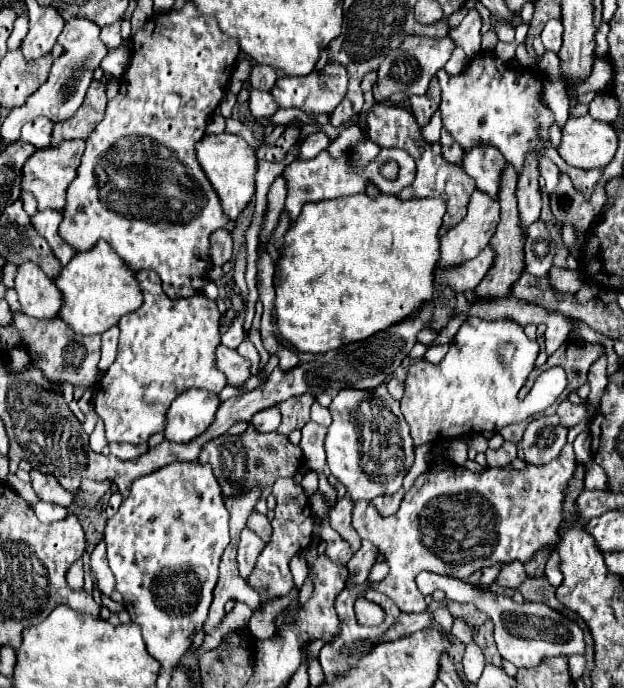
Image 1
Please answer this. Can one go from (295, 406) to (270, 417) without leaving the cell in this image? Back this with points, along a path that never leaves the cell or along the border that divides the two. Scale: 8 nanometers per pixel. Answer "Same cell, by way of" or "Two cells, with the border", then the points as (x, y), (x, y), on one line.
Two cells, with the border (277, 431), (277, 428), (279, 428), (281, 421), (280, 410), (278, 405)

